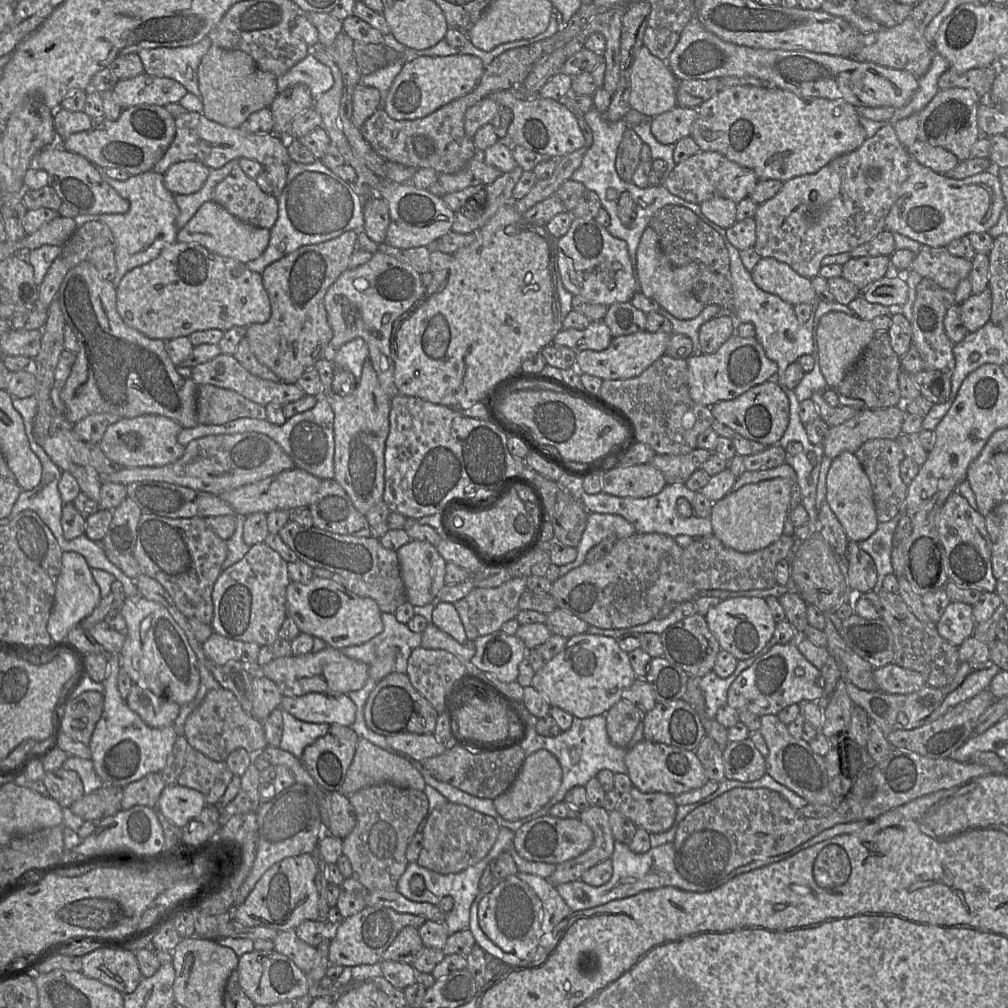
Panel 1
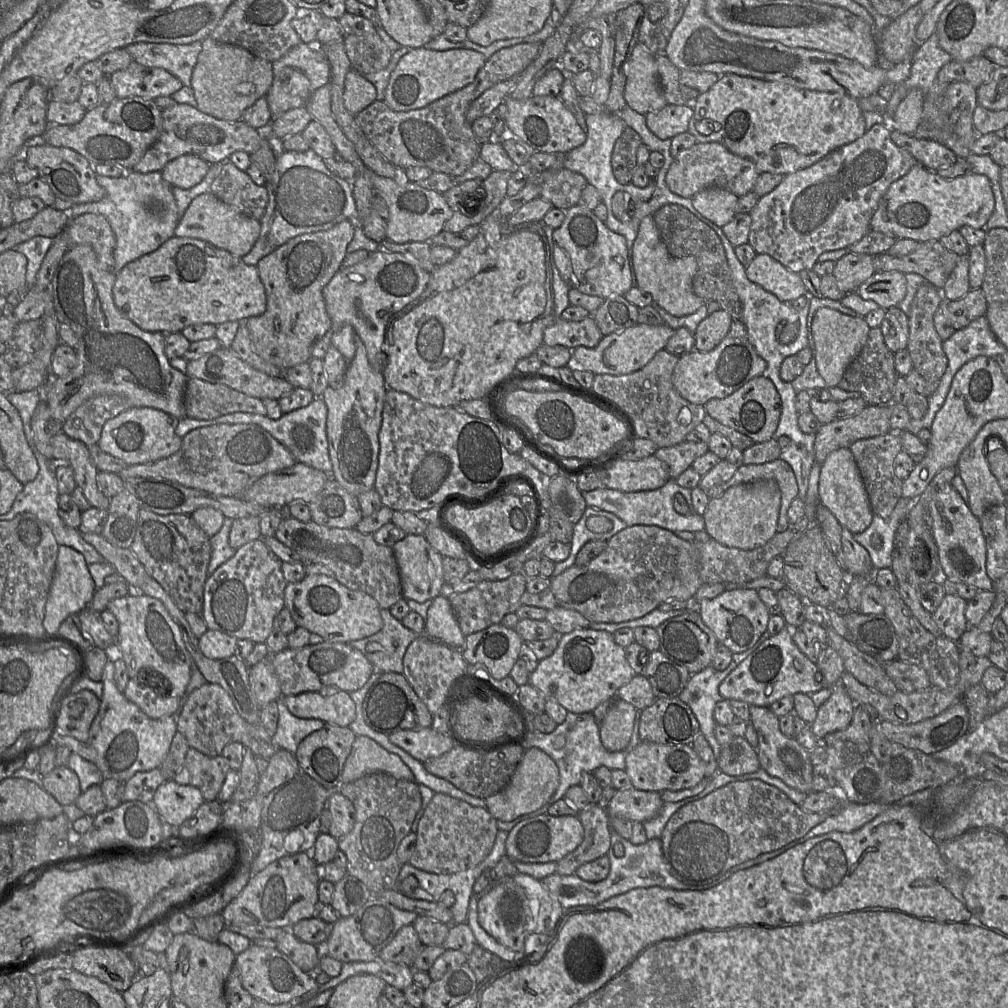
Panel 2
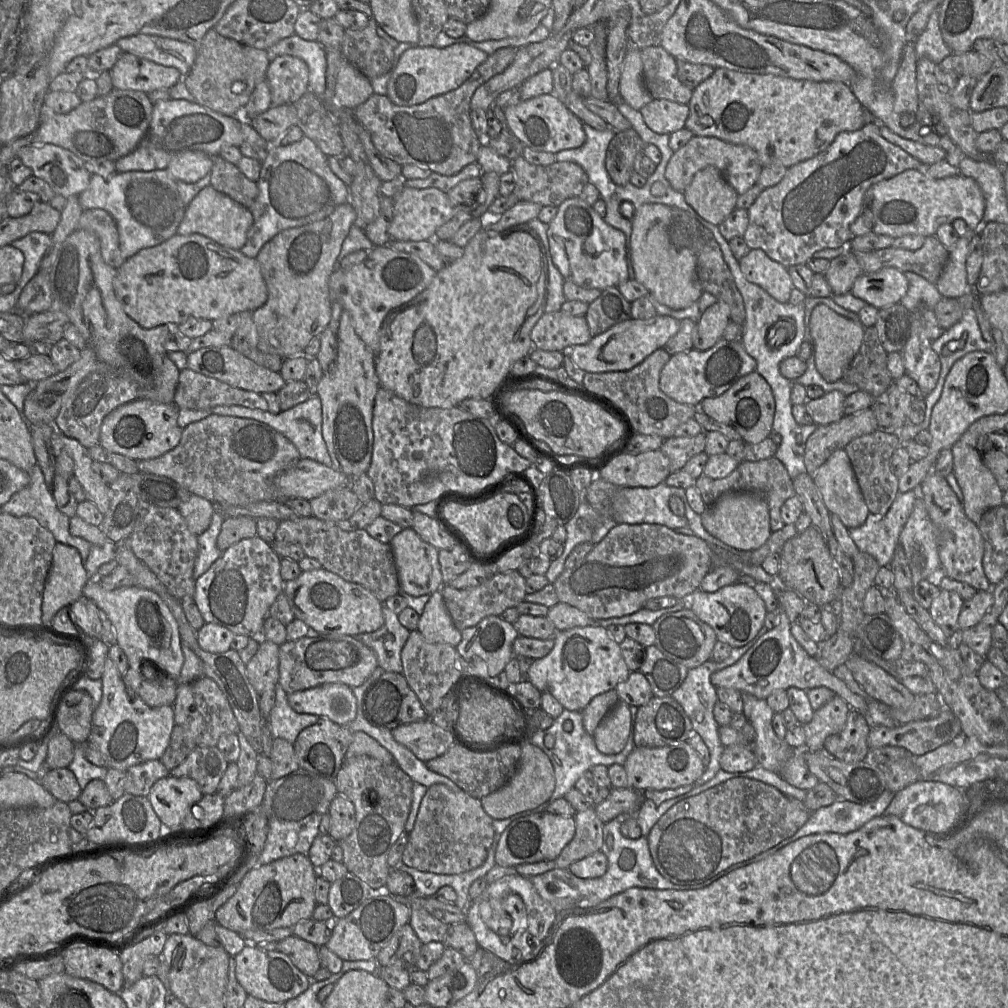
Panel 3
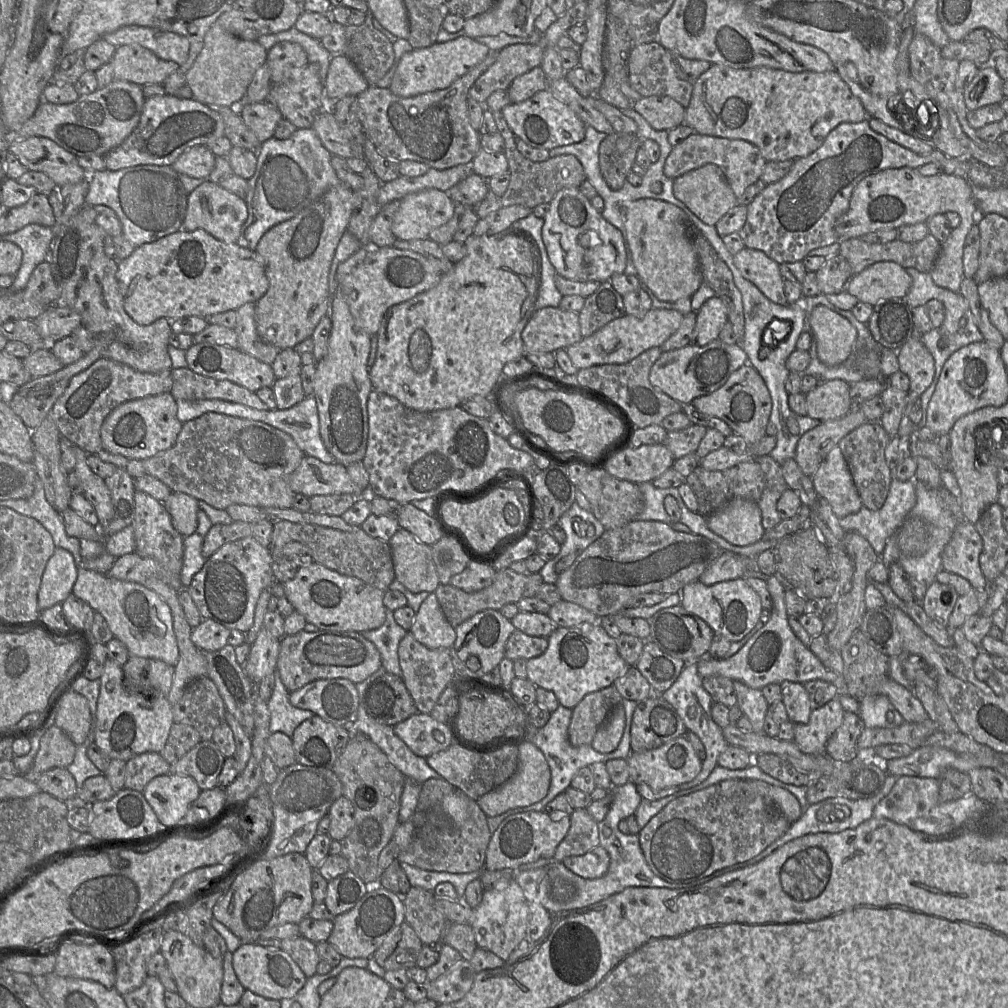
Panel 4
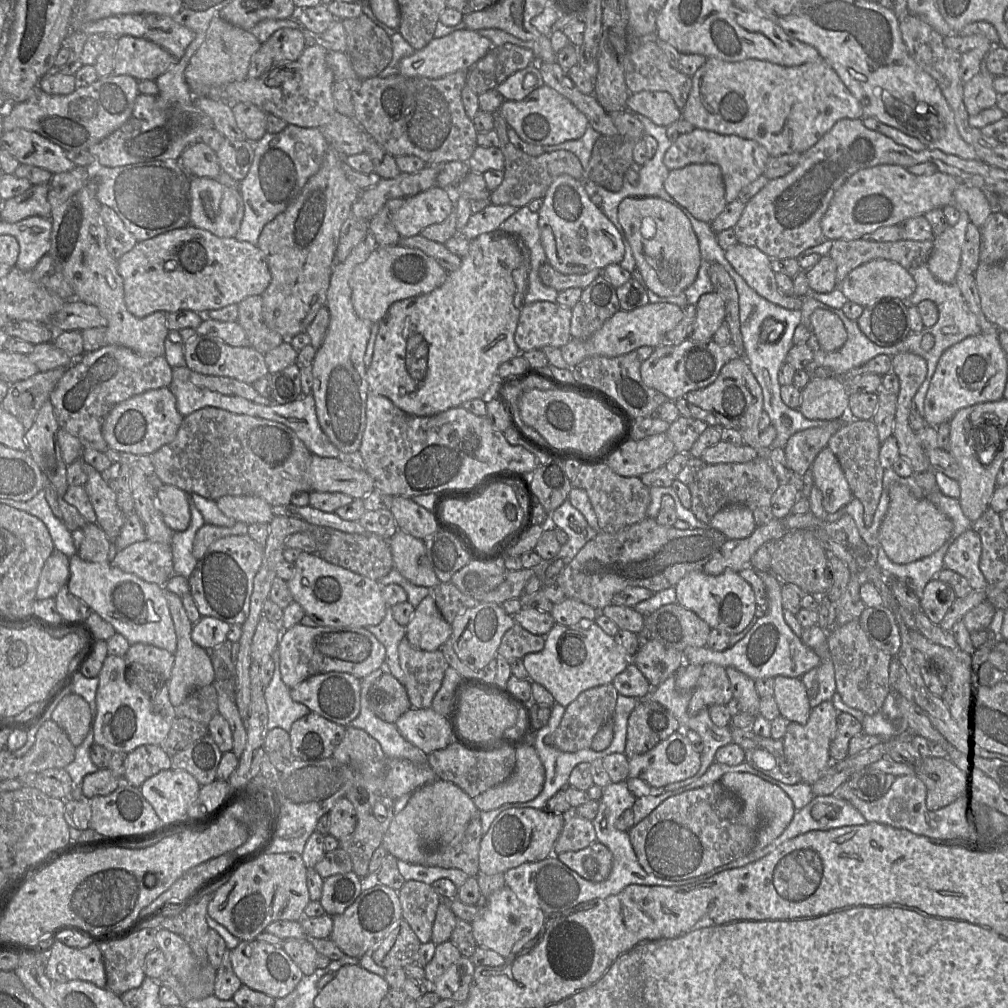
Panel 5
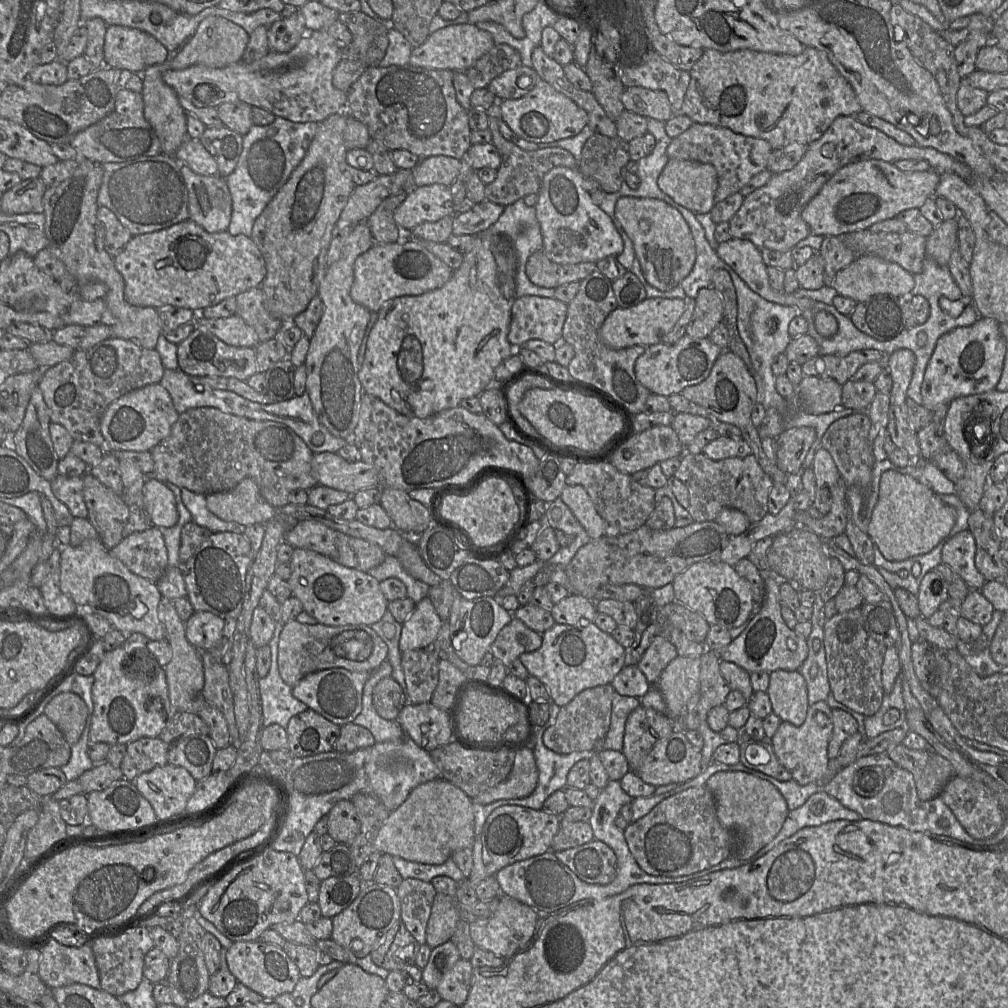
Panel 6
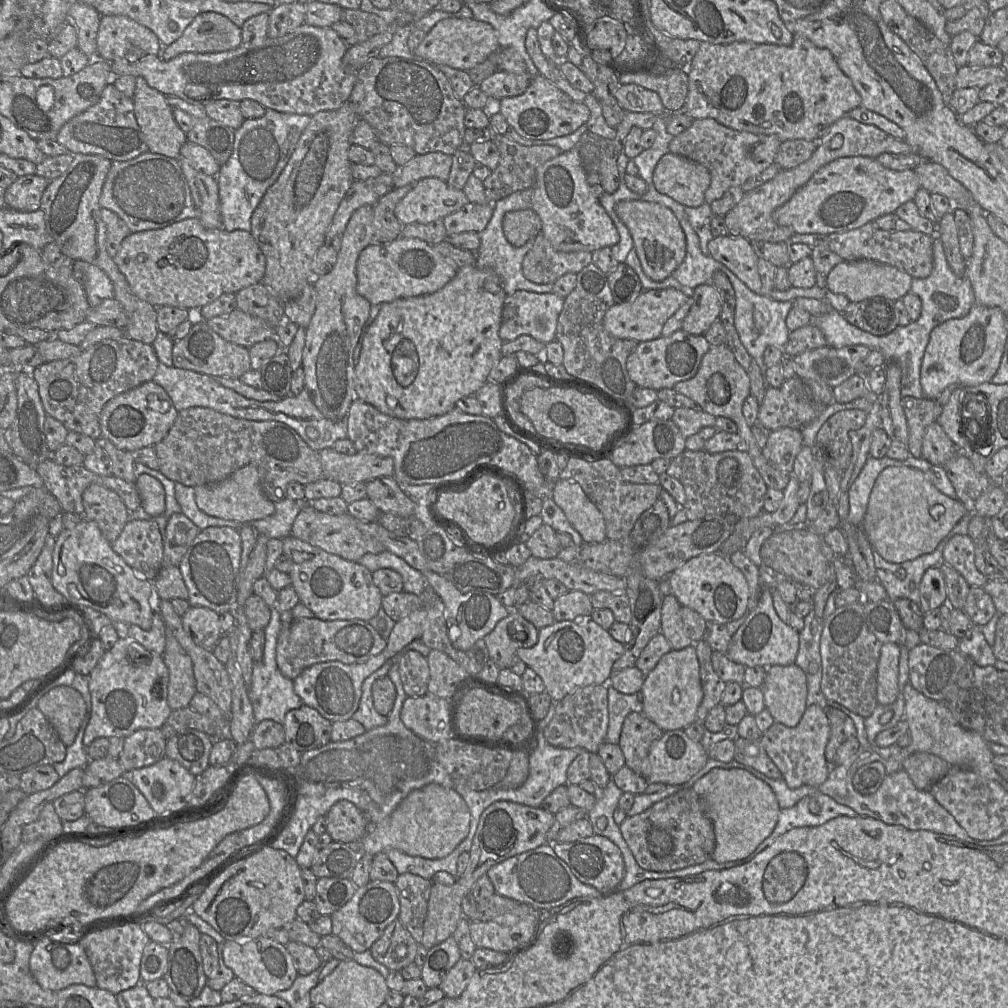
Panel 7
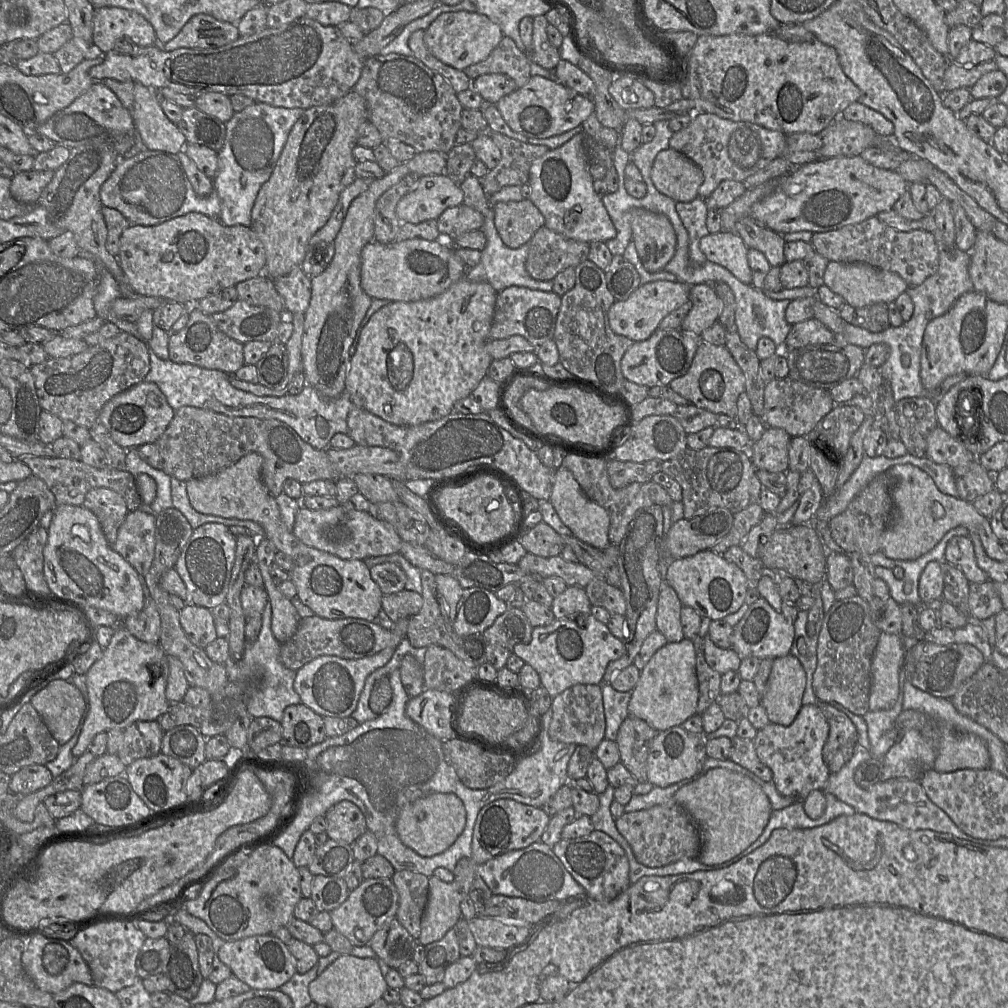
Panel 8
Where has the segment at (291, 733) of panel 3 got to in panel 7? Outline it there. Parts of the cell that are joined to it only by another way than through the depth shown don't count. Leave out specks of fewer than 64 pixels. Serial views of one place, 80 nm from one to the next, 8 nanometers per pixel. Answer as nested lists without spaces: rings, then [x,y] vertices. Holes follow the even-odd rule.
[[[277,608],[271,609],[269,624],[264,629],[265,646],[261,662],[254,662],[249,686],[249,700],[252,704],[255,724],[263,720],[273,720],[281,725],[285,722],[286,713],[304,705],[302,699],[294,691],[294,680],[285,677],[278,669],[276,647],[279,632],[282,628],[281,613]]]

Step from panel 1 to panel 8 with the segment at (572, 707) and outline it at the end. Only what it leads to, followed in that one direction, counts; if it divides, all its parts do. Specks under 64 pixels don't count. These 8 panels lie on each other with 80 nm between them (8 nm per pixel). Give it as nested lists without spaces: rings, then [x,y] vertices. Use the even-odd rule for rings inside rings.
[[[574,613],[569,617],[555,619],[546,626],[535,627],[532,631],[532,639],[528,644],[517,643],[513,647],[513,653],[537,671],[541,685],[553,698],[575,685],[602,685],[608,664],[625,653],[625,642],[614,637],[606,624],[598,621],[591,614],[584,614],[585,625],[580,627],[573,620],[577,615],[583,614]]]

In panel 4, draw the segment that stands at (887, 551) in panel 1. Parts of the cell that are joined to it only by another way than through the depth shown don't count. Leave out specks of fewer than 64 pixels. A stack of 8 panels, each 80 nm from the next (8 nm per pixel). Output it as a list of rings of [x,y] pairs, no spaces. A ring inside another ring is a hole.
[[[893,478],[887,499],[879,511],[867,507],[840,519],[846,532],[856,532],[864,537],[881,557],[887,540],[894,535],[909,517],[916,504],[916,478],[900,481]]]

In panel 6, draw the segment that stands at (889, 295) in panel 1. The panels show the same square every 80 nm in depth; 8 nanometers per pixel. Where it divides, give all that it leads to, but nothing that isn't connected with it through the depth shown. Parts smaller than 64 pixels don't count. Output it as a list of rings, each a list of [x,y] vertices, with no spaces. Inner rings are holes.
[[[862,255],[837,272],[832,288],[841,296],[856,302],[864,302],[878,294],[908,298],[914,286],[913,274],[906,271],[899,264],[874,255]]]

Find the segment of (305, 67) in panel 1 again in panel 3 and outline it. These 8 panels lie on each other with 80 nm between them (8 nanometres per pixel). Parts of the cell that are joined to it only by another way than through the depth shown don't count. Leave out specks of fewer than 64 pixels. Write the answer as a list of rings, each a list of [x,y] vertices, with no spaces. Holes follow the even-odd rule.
[[[297,34],[281,39],[267,51],[268,60],[272,61],[281,55],[291,55],[302,59],[309,69],[308,91],[320,98],[326,89],[326,50],[317,41],[308,41]]]

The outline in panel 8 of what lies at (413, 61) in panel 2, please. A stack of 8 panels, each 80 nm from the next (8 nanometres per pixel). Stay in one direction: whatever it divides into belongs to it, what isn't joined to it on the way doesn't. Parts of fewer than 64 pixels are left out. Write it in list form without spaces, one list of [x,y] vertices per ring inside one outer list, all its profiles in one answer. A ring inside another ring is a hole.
[[[456,11],[440,14],[425,30],[424,42],[429,52],[442,63],[464,71],[470,65],[485,60],[501,41],[502,31],[487,16],[479,12]]]

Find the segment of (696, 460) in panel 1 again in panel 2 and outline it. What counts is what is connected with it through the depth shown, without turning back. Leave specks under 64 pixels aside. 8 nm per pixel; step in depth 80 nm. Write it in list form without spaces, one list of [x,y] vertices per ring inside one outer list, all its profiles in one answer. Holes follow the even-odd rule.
[[[685,440],[674,446],[658,448],[654,455],[667,465],[670,479],[675,480],[691,467],[694,460],[708,451],[707,443]]]

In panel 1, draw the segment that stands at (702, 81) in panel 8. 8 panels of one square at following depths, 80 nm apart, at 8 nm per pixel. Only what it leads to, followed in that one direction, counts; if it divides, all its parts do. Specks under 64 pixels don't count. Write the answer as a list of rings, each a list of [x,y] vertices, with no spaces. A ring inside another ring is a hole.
[[[753,85],[733,86],[719,90],[714,96],[698,107],[698,117],[692,124],[691,136],[702,151],[714,151],[722,154],[729,160],[749,169],[752,169],[759,180],[776,179],[785,182],[791,178],[812,174],[819,171],[834,158],[859,148],[867,139],[866,132],[858,119],[855,106],[843,99],[830,100],[819,97],[802,97],[778,87],[761,87]]]

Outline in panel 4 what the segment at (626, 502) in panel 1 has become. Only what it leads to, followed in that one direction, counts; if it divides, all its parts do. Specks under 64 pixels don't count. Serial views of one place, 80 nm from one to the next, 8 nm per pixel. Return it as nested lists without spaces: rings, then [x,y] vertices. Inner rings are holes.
[[[652,482],[639,484],[639,489],[645,498],[644,510],[636,516],[636,520],[656,520],[666,524],[674,523],[664,507],[664,499],[671,495],[675,499],[682,499],[677,488],[658,488]]]

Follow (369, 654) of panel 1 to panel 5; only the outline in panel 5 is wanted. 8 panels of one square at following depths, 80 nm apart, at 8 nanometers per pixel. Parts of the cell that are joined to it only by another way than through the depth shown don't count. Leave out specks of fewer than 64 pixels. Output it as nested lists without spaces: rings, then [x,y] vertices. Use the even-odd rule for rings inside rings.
[[[388,606],[385,611],[384,619],[375,626],[365,627],[371,632],[386,649],[385,662],[389,667],[389,673],[404,677],[404,673],[399,664],[398,645],[405,637],[405,626],[396,622],[393,617],[391,608]]]

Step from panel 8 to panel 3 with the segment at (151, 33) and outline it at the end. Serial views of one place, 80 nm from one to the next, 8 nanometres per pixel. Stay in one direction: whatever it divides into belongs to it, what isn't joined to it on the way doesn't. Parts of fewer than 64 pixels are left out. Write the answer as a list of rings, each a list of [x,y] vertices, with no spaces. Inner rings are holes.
[[[123,52],[110,71],[115,89],[141,91],[146,94],[158,89],[170,89],[182,78],[174,67]]]

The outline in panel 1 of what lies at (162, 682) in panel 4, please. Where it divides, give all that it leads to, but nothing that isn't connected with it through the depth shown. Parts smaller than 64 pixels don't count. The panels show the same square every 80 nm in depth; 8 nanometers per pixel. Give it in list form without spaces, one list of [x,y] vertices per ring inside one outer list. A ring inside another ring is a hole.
[[[134,683],[125,701],[128,707],[152,728],[173,726],[180,711],[177,703],[163,700],[149,689]]]

